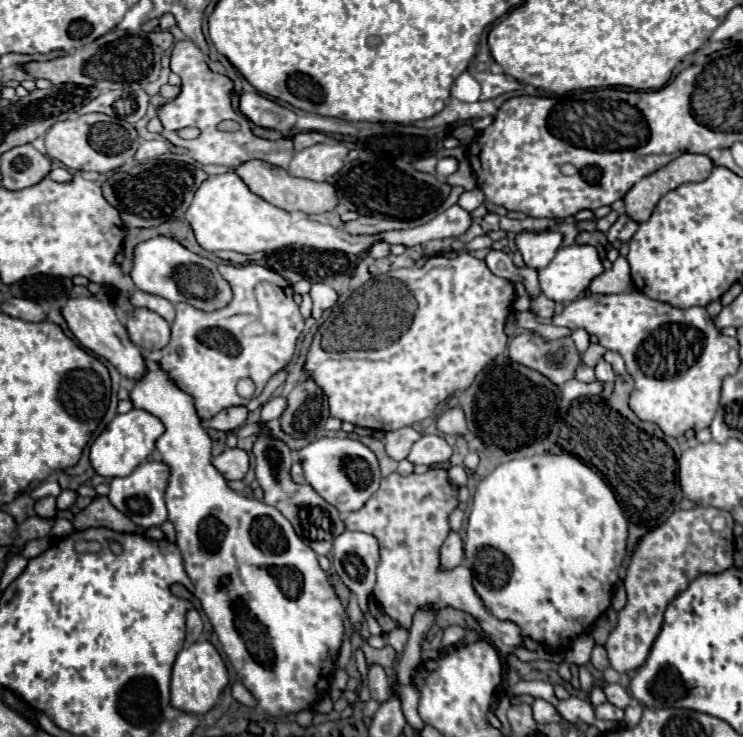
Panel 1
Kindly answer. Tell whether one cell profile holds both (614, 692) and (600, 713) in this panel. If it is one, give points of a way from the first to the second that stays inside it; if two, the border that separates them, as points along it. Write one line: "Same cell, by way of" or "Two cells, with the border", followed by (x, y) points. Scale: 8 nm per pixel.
Two cells, with the border (606, 702), (612, 703), (615, 707), (624, 710)

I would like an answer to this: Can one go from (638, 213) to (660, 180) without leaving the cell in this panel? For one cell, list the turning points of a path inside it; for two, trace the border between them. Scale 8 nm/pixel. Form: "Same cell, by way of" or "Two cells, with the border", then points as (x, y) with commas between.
Same cell, by way of (649, 197)

